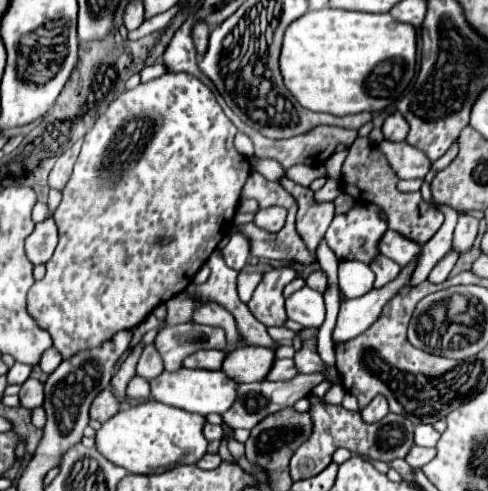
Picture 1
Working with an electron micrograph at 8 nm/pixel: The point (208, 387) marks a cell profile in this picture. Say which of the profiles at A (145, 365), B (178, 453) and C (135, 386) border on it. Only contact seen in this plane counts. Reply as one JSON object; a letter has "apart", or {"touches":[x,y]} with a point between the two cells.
{"A":{"touches":[157,375]},"B":{"touches":[177,407]},"C":{"touches":[149,389]}}

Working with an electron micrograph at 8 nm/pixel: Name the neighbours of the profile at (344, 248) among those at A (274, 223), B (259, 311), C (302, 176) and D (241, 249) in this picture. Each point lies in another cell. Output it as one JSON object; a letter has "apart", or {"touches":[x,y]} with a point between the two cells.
{"A":"apart","B":"apart","C":"apart","D":"apart"}

